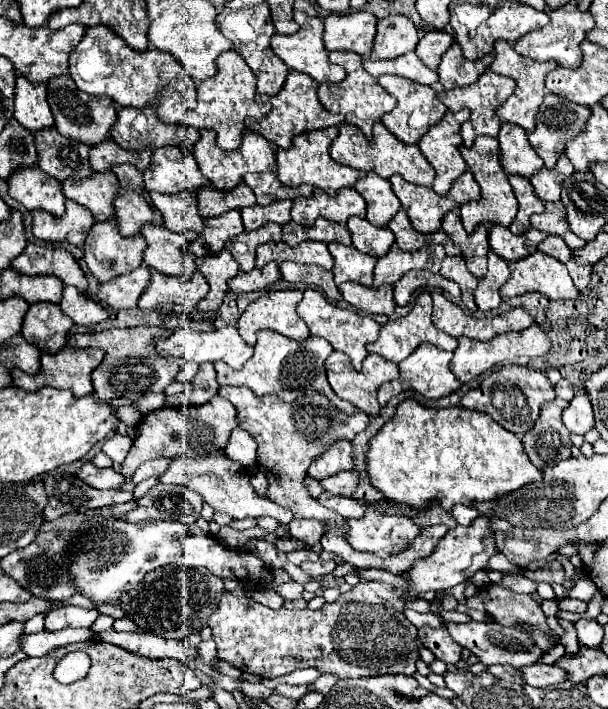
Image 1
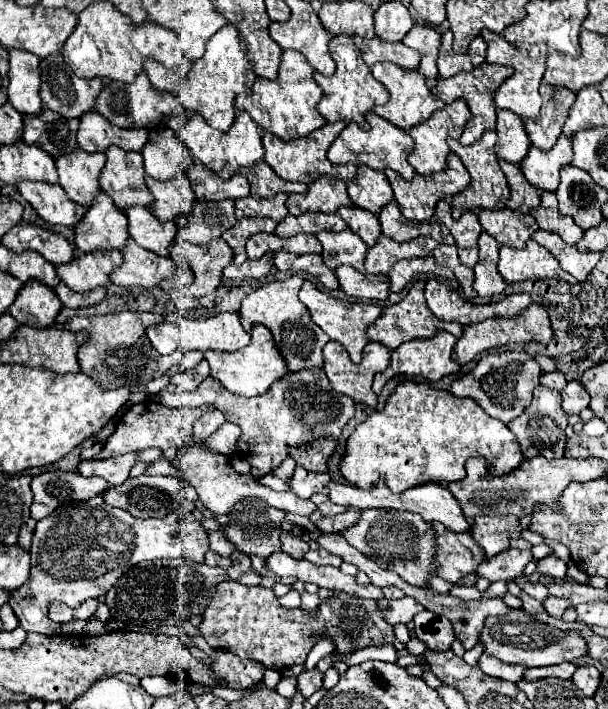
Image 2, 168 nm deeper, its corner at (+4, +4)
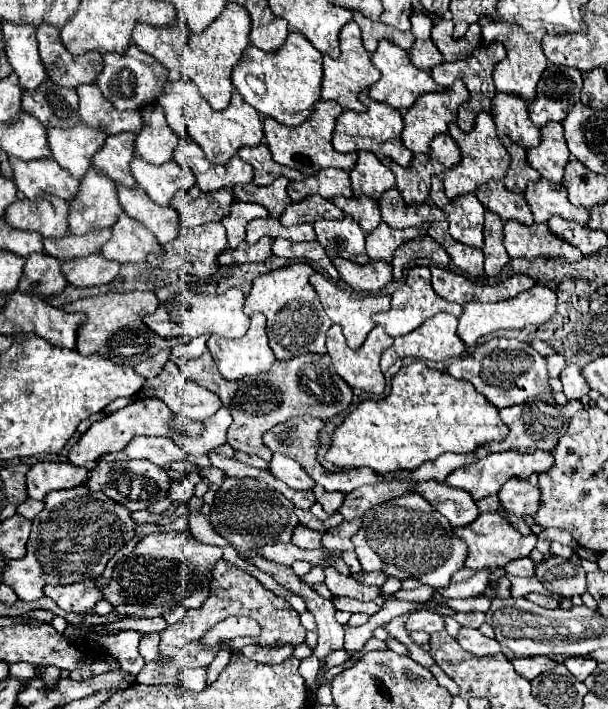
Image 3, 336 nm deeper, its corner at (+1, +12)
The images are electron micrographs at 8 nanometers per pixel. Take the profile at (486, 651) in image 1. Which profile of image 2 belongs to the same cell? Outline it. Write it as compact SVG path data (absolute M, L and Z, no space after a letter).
M510 610L506 616L486 618L480 640L486 646L486 652L508 664L520 664L524 668L534 666L554 666L562 662L578 662L588 656L588 646L584 638L576 632L562 632L544 622L530 618L524 610Z

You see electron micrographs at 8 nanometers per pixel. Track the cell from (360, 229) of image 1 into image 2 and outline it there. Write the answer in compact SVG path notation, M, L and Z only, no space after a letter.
M350 206L350 208L340 208L338 214L344 218L344 222L348 224L348 228L352 232L356 232L368 246L376 244L378 238L380 238L380 222L378 218L368 212L368 210L362 210L358 206Z

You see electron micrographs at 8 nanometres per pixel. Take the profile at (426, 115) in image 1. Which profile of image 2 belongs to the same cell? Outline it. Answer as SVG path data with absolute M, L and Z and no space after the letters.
M376 62L372 66L372 74L378 82L382 82L386 86L386 90L390 92L390 100L384 104L384 106L376 106L372 108L378 116L382 116L384 120L396 124L398 128L402 130L410 130L412 126L424 122L430 118L430 114L438 108L444 106L444 102L436 96L432 96L432 92L428 90L426 86L426 78L420 76L418 70L406 70L406 68L400 68L398 64L392 64L392 62Z

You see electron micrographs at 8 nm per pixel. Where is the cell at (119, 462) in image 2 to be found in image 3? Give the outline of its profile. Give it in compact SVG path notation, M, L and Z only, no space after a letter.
M137 436L131 440L131 444L127 444L127 448L123 448L121 452L111 452L105 454L97 460L97 464L101 462L117 462L117 460L149 460L161 468L171 468L173 460L185 460L187 452L175 444L169 438L157 438L157 436Z

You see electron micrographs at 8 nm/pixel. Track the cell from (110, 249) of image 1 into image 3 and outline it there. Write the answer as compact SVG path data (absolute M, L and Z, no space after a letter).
M91 168L81 180L79 196L69 204L69 230L81 236L93 228L111 228L121 212L115 182Z

